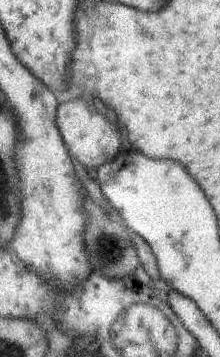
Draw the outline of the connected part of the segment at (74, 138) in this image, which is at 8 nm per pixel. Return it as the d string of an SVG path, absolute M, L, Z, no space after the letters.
M76 96L64 97L57 106L55 123L67 153L72 158L76 158L86 170L102 166L120 152L118 126L110 124L106 117L101 116L90 101Z

